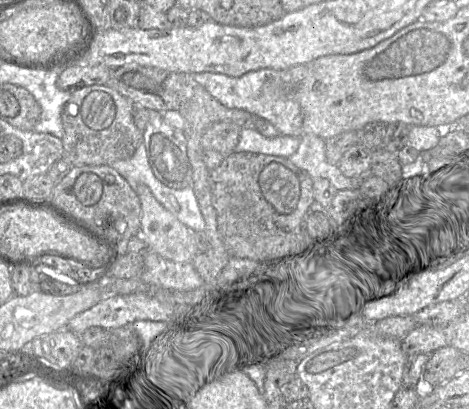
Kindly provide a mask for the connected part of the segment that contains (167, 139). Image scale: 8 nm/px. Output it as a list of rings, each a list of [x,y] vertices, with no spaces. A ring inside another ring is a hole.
[[[149,110],[143,144],[155,177],[171,189],[193,188],[193,171],[183,132],[167,124],[161,112]]]

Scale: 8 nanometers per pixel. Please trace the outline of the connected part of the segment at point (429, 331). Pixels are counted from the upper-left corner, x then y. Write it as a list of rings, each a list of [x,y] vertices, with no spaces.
[[[417,325],[401,340],[401,348],[407,356],[415,354],[430,355],[435,350],[448,346],[443,327]]]

